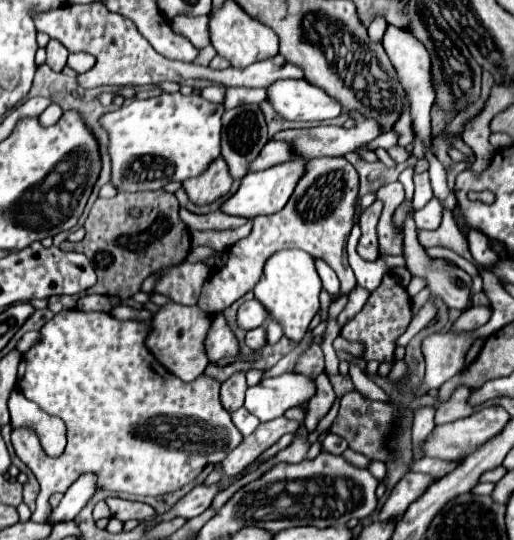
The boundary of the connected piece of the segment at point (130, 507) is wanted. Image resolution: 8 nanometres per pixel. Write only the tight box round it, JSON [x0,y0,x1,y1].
[105,497,157,521]

